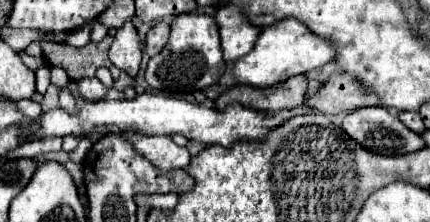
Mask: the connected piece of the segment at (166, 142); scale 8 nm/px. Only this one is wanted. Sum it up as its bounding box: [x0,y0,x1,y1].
[120,134,190,170]

